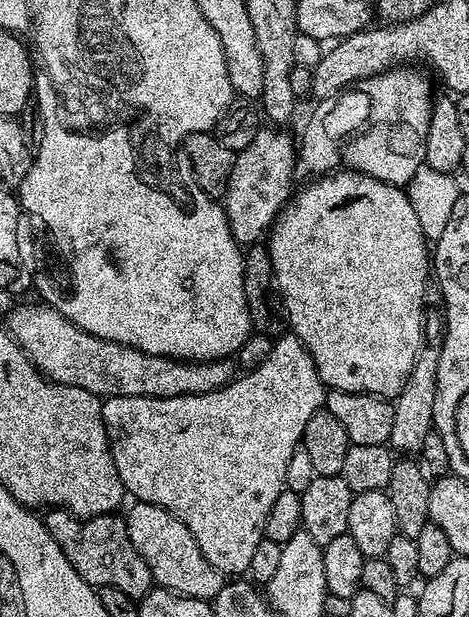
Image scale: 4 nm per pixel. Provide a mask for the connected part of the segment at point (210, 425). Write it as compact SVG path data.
M285 332L285 337L276 337L272 342L269 355L255 369L249 369L240 377L237 376L230 384L202 395L186 395L185 397L106 397L102 401L102 419L108 432L108 448L112 451L114 467L118 467L118 475L122 479L125 490L133 493L136 501L145 501L155 505L163 505L169 509L194 535L194 543L206 555L206 559L220 573L225 575L244 575L250 567L250 558L263 539L266 527L266 515L270 515L270 506L274 499L282 495L286 487L286 467L290 463L290 455L294 455L296 446L304 440L306 423L310 423L310 415L324 408L326 386L324 380L316 373L316 364L309 355L307 347L292 332Z

